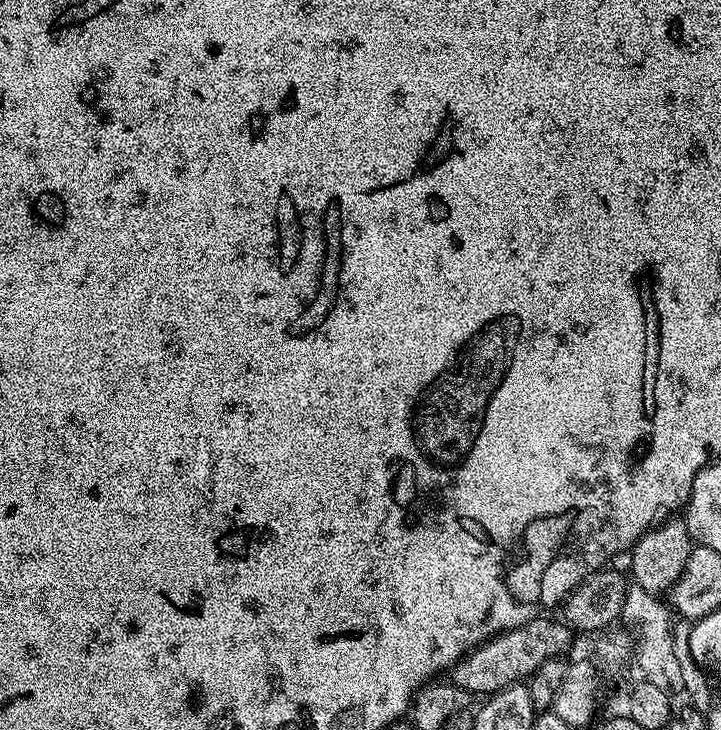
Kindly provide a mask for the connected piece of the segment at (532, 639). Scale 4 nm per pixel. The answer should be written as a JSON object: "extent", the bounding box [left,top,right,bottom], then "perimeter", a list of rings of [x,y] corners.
{"extent":[450,619,573,698],"perimeter":[[[544,619],[527,621],[522,626],[509,628],[502,635],[492,637],[485,644],[477,644],[450,669],[451,683],[475,697],[487,698],[511,684],[527,681],[538,666],[542,666],[542,662],[563,657],[563,652],[572,644],[573,629],[559,619]]]}

